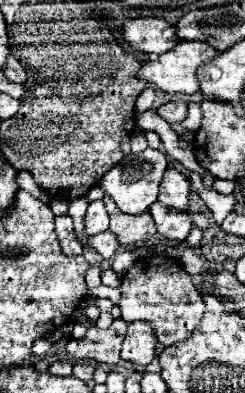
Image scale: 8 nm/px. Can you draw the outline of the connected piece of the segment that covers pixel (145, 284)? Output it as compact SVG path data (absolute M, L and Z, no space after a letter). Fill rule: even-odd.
M149 256L133 264L133 268L123 276L121 298L117 306L121 308L121 318L125 322L149 322L153 326L153 334L157 334L157 340L163 346L173 346L181 340L187 340L199 326L201 314L205 312L203 298L193 286L193 278L183 270L183 266L175 258L163 256Z

